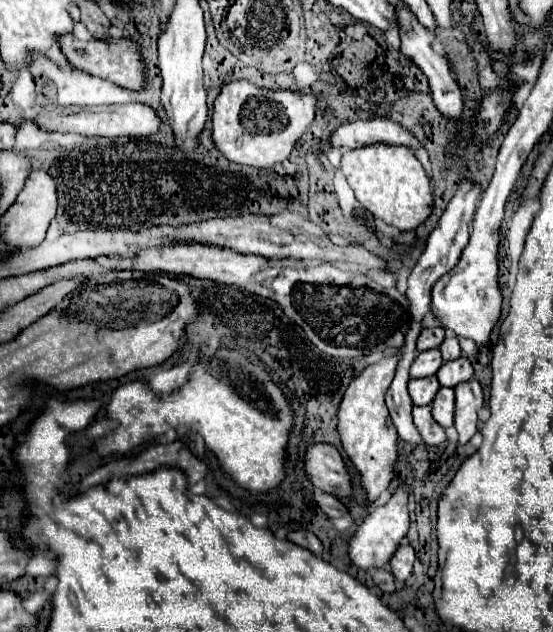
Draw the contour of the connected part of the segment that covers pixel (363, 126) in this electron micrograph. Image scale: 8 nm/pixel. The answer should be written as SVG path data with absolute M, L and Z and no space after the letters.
M386 117L358 119L354 123L346 123L330 135L330 145L340 147L348 145L352 149L366 147L374 143L390 143L390 145L406 145L410 147L416 137L396 121Z

